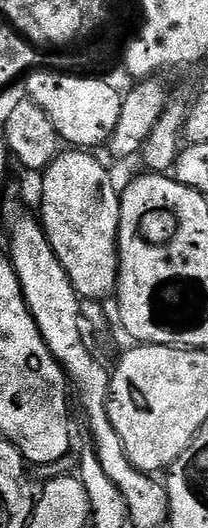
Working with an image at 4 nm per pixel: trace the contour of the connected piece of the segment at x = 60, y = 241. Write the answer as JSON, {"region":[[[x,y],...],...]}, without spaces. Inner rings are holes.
{"region":[[[66,149],[41,172],[43,197],[40,202],[40,222],[60,265],[64,265],[79,296],[83,300],[102,301],[105,295],[113,296],[118,290],[118,230],[122,200],[119,188],[114,188],[114,179],[109,169],[94,155],[97,154],[86,149]]]}

